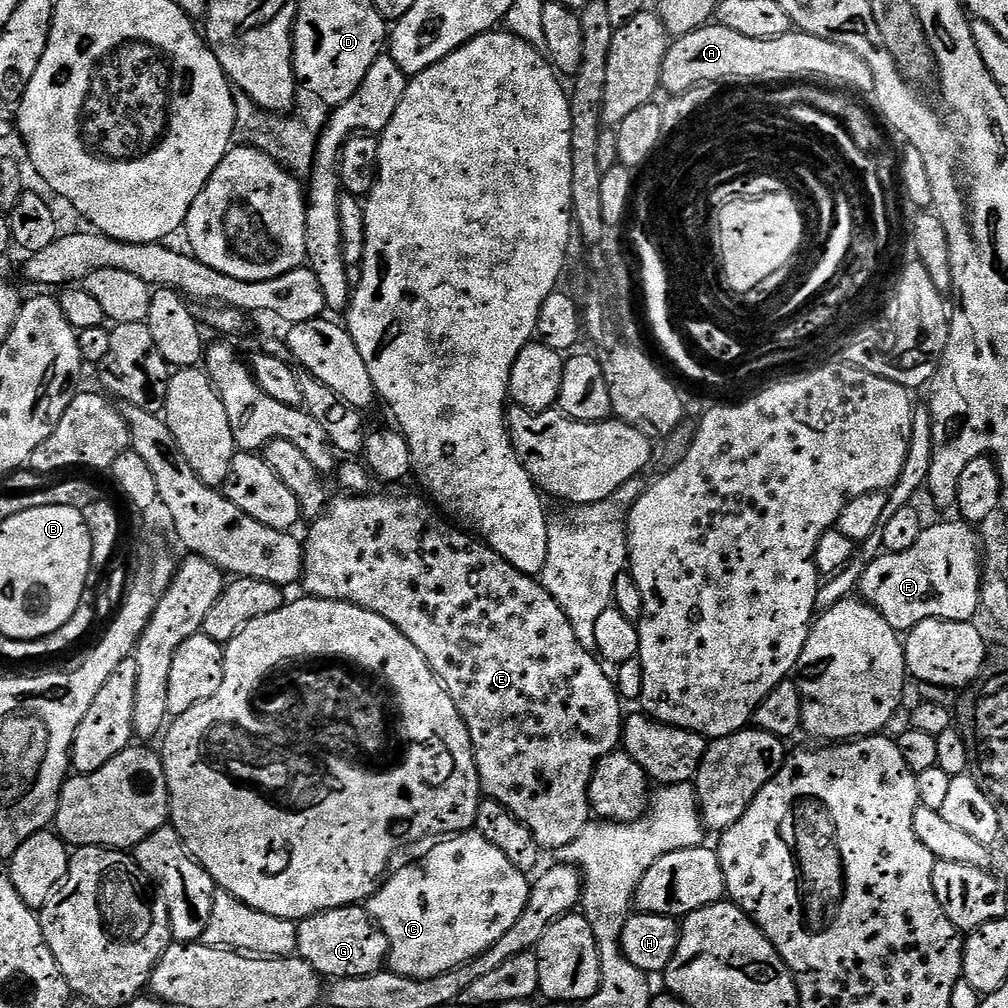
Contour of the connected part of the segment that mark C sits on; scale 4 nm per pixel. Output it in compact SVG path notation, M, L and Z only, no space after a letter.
M457 832L433 844L436 845L429 850L421 872L416 868L393 871L366 904L369 916L380 925L388 939L387 967L406 978L419 980L454 970L454 966L462 966L462 962L494 946L494 942L522 918L532 889L526 873L513 866L498 846L486 842L480 832Z

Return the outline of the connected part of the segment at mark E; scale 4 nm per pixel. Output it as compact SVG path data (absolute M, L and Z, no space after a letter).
M392 492L382 495L340 494L337 500L336 497L329 499L324 514L311 521L309 528L312 529L309 530L308 537L303 537L302 540L304 546L302 588L308 591L305 593L309 597L317 600L345 600L348 604L365 608L374 614L382 614L386 622L390 622L402 634L406 634L406 638L410 638L410 642L418 646L422 658L426 658L430 670L434 670L434 674L450 694L454 706L458 706L458 714L462 714L462 722L466 722L466 730L470 734L476 759L476 769L480 775L481 793L487 799L502 802L502 806L506 806L506 810L510 810L514 818L530 826L530 834L534 834L541 849L559 850L566 847L570 842L574 842L574 838L578 838L581 830L590 823L588 787L596 769L596 763L606 754L617 751L622 744L622 715L620 716L622 701L613 677L609 673L607 676L604 673L605 665L589 649L584 648L582 642L578 642L574 634L574 626L570 626L558 602L554 602L552 595L544 589L537 577L527 576L514 570L510 562L502 559L483 540L453 526L447 519L440 520L441 513L423 495L420 495L421 497L395 496Z

